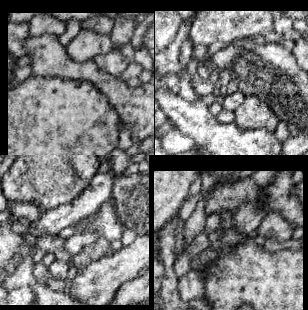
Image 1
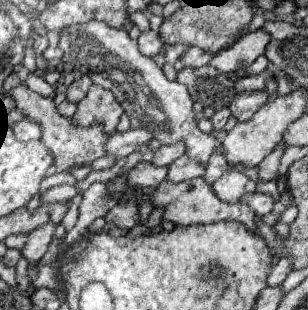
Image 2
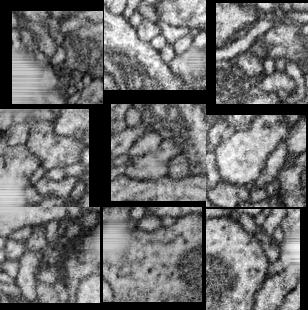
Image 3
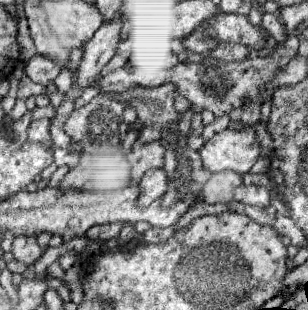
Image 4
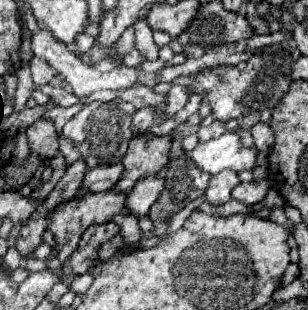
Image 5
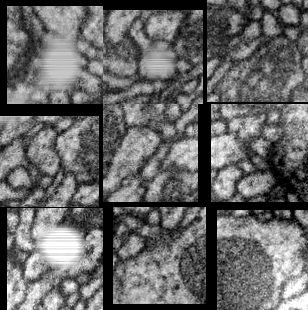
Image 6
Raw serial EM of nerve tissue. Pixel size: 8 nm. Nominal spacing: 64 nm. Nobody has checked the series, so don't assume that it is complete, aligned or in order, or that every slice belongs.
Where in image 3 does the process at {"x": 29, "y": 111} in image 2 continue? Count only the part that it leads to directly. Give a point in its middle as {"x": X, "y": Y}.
{"x": 53, "y": 151}

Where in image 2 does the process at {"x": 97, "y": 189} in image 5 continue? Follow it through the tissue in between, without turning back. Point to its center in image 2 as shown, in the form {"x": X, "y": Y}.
{"x": 145, "y": 175}

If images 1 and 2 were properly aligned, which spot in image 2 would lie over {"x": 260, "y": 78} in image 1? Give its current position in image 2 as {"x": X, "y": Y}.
{"x": 105, "y": 67}

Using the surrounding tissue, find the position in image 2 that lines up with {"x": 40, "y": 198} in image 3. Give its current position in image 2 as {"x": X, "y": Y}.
{"x": 54, "y": 192}

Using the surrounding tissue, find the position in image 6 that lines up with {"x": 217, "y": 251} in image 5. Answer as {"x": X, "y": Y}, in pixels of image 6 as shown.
{"x": 228, "y": 253}

